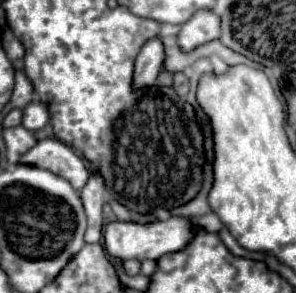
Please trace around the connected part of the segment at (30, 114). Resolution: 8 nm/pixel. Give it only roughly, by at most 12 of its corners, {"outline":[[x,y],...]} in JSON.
{"outline":[[44,103],[24,109],[22,125],[40,131],[50,119]]}

